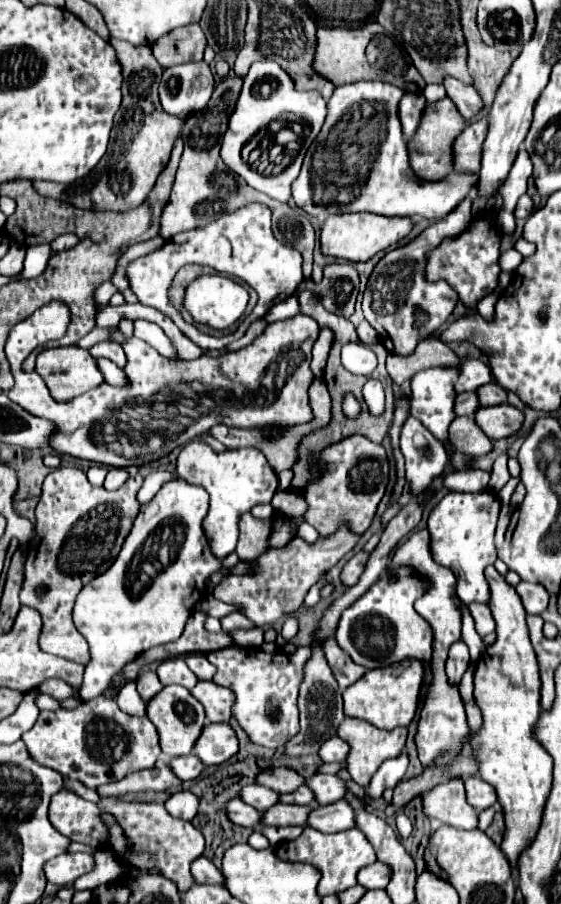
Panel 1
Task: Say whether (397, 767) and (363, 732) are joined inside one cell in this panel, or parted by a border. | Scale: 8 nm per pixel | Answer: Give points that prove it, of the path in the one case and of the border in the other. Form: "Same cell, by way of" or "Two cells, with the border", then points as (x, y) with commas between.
Two cells, with the border (366, 788), (369, 786), (369, 783), (371, 782), (373, 775), (379, 770), (379, 767), (381, 767), (381, 765), (387, 759), (398, 757), (404, 750)

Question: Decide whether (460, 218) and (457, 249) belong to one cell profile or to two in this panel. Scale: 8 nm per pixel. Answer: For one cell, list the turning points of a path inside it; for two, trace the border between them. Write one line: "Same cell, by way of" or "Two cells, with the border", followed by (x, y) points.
Two cells, with the border (439, 281), (432, 282), (425, 278), (427, 255), (434, 249), (437, 249), (439, 245), (442, 245), (443, 241), (459, 237), (469, 226), (473, 218)

